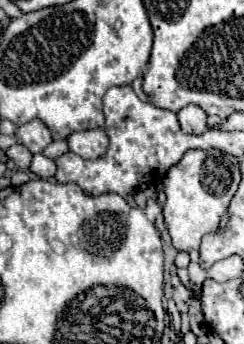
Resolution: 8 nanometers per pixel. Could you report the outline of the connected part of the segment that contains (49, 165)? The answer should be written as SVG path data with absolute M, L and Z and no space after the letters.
M36 153L34 159L32 159L32 165L30 165L30 171L36 173L38 177L42 177L42 179L54 179L56 163L52 159L44 157L42 153Z

